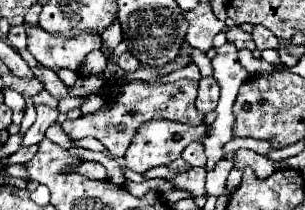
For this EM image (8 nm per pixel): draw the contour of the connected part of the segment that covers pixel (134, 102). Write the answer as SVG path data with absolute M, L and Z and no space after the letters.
M134 80L130 84L106 84L104 88L106 88L108 100L114 104L110 110L86 114L86 116L80 116L76 120L66 120L62 124L62 128L72 140L94 136L96 140L100 140L106 146L106 150L112 156L124 156L124 150L128 148L132 134L136 134L136 130L148 120L166 118L166 120L176 120L182 124L198 126L204 118L194 106L194 100L198 94L198 82L196 80L178 80L174 84L160 84L160 86Z

